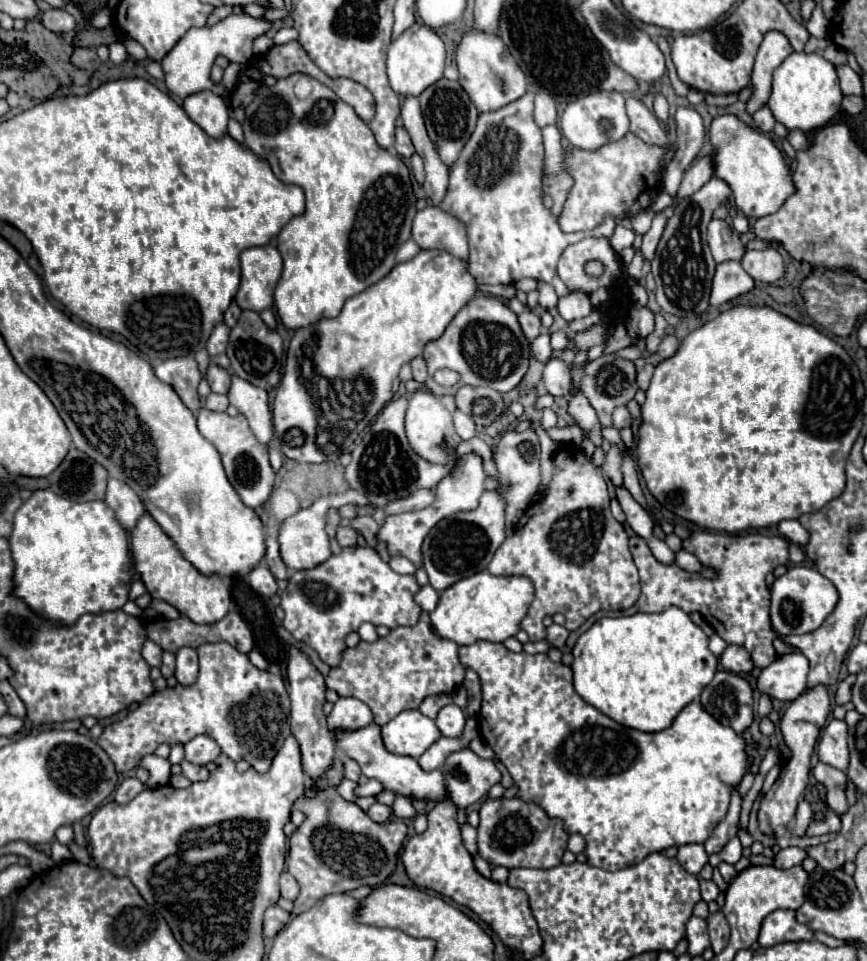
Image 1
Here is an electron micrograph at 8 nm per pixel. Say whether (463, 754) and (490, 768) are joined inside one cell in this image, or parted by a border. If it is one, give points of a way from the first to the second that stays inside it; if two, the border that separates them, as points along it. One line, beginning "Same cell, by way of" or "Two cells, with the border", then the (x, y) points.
Same cell, by way of (475, 767)

